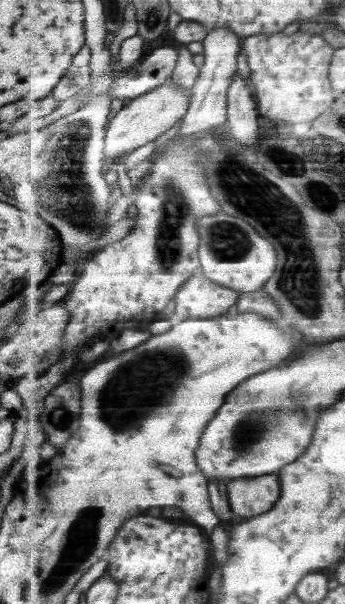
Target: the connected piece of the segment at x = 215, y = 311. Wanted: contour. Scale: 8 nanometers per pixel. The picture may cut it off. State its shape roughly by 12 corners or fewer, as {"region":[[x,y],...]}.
{"region":[[200,271],[178,292],[176,313],[220,317],[238,291]]}

